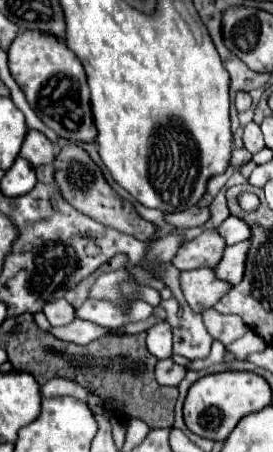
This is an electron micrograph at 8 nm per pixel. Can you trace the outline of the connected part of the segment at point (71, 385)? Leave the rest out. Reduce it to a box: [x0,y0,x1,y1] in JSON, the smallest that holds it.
[41,379,87,402]

